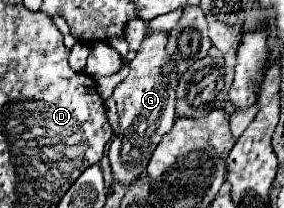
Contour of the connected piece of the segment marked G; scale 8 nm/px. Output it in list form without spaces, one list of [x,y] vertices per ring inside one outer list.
[[[150,31],[136,57],[130,61],[128,77],[114,89],[114,101],[120,113],[120,131],[116,133],[112,147],[110,147],[110,163],[114,179],[128,185],[134,181],[148,165],[156,145],[160,143],[162,135],[172,129],[176,119],[174,101],[176,101],[176,87],[178,75],[174,59],[166,53],[168,45],[168,31]]]

